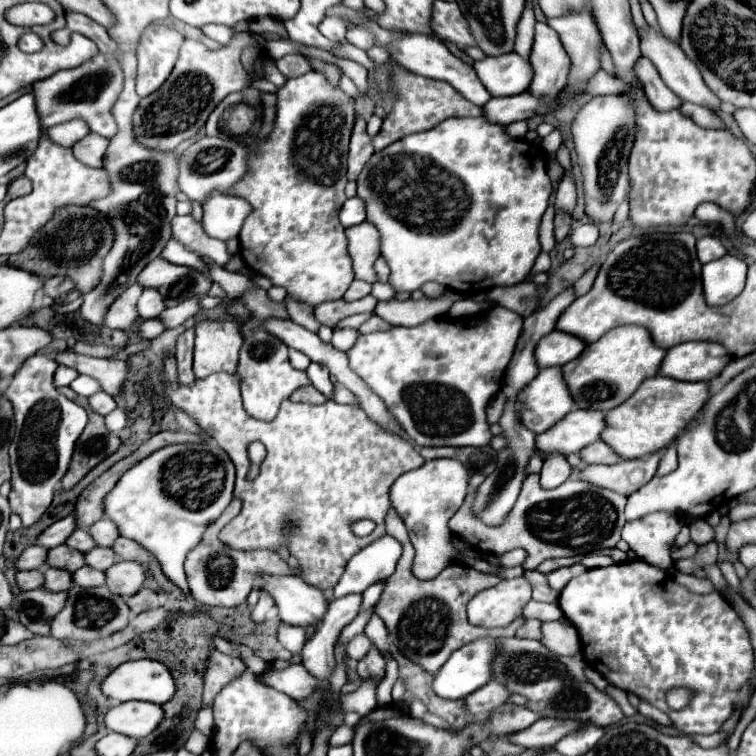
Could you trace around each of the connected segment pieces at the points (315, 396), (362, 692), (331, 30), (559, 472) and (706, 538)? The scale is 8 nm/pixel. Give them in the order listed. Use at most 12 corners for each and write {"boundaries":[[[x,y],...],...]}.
{"boundaries":[[[312,385],[296,389],[292,401],[320,403],[326,401]],[[364,679],[338,707],[366,717],[376,709],[378,681]],[[328,15],[318,29],[332,41],[344,39],[348,23]],[[548,453],[540,485],[554,489],[572,473],[562,453]],[[704,519],[690,523],[690,537],[700,547],[714,541],[714,529]]]}

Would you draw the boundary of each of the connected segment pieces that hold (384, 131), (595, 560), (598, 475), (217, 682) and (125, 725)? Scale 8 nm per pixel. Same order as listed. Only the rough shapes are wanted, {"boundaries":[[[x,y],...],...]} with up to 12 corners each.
{"boundaries":[[[394,71],[398,101],[372,139],[396,139],[448,117],[478,117],[450,83]],[[588,555],[582,559],[586,569],[612,565],[612,557]],[[647,462],[580,465],[572,477],[628,497],[654,477]],[[212,651],[204,675],[202,707],[236,675],[246,671],[240,659]],[[126,701],[108,709],[110,731],[142,739],[164,711],[156,703]]]}

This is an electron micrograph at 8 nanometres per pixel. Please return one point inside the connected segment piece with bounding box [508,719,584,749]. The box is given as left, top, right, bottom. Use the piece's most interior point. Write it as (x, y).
(546, 733)

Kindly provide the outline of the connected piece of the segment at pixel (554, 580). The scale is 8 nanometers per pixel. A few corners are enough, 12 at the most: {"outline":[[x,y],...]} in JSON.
{"outline":[[582,565],[548,573],[552,589],[562,591],[572,577],[584,573]]}

